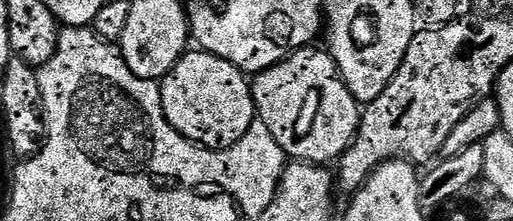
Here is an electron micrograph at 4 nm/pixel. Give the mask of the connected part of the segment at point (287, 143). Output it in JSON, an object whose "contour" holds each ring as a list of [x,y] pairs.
{"contour":[[[316,46],[299,48],[264,72],[255,73],[251,85],[259,123],[270,130],[285,157],[296,162],[328,166],[331,160],[332,163],[339,161],[344,151],[351,146],[359,130],[362,104],[354,98],[354,94],[350,94],[346,82],[340,77],[336,60],[327,50],[320,49],[319,52]]]}

